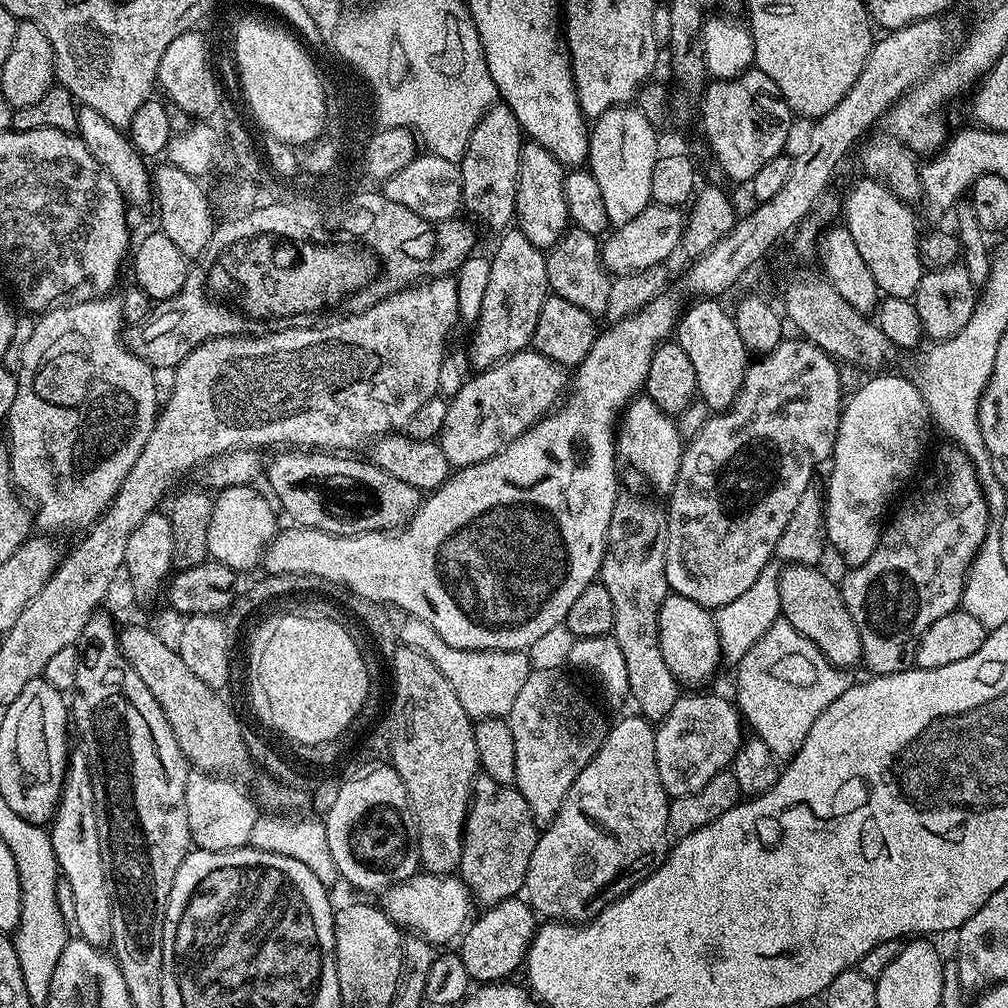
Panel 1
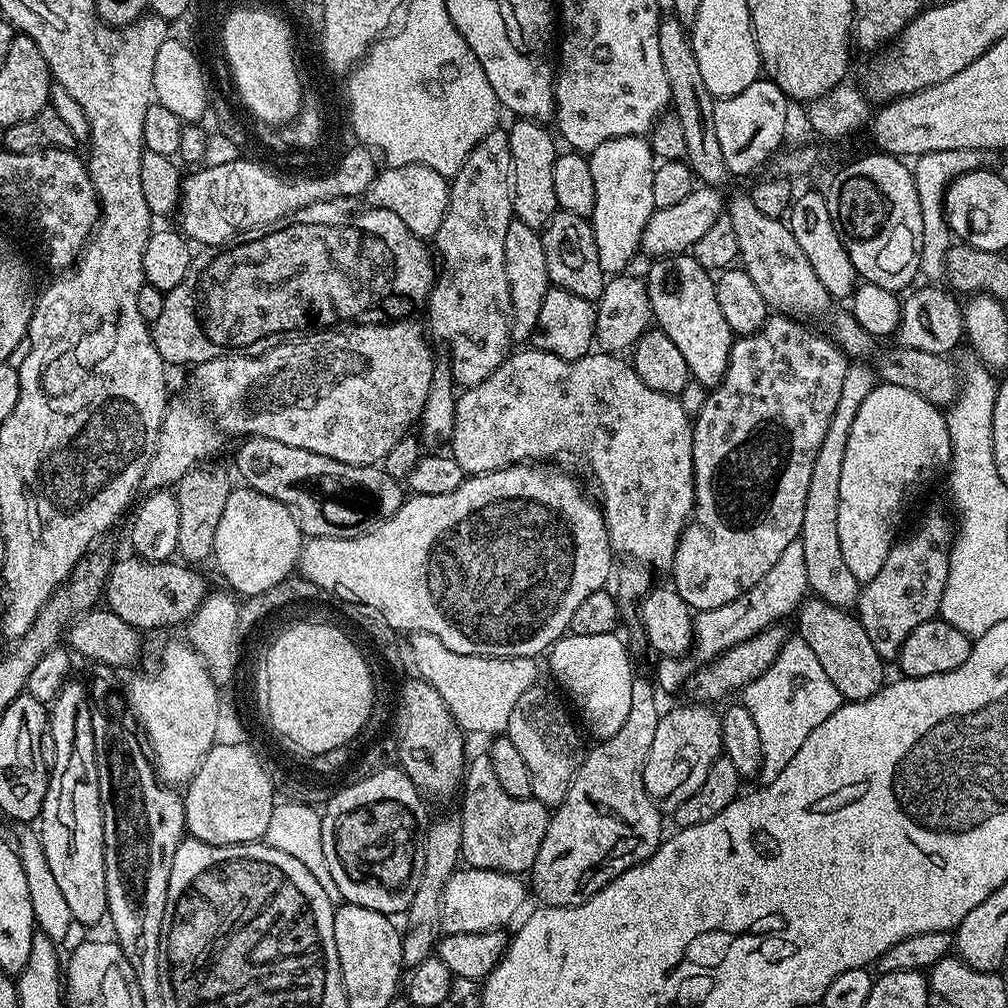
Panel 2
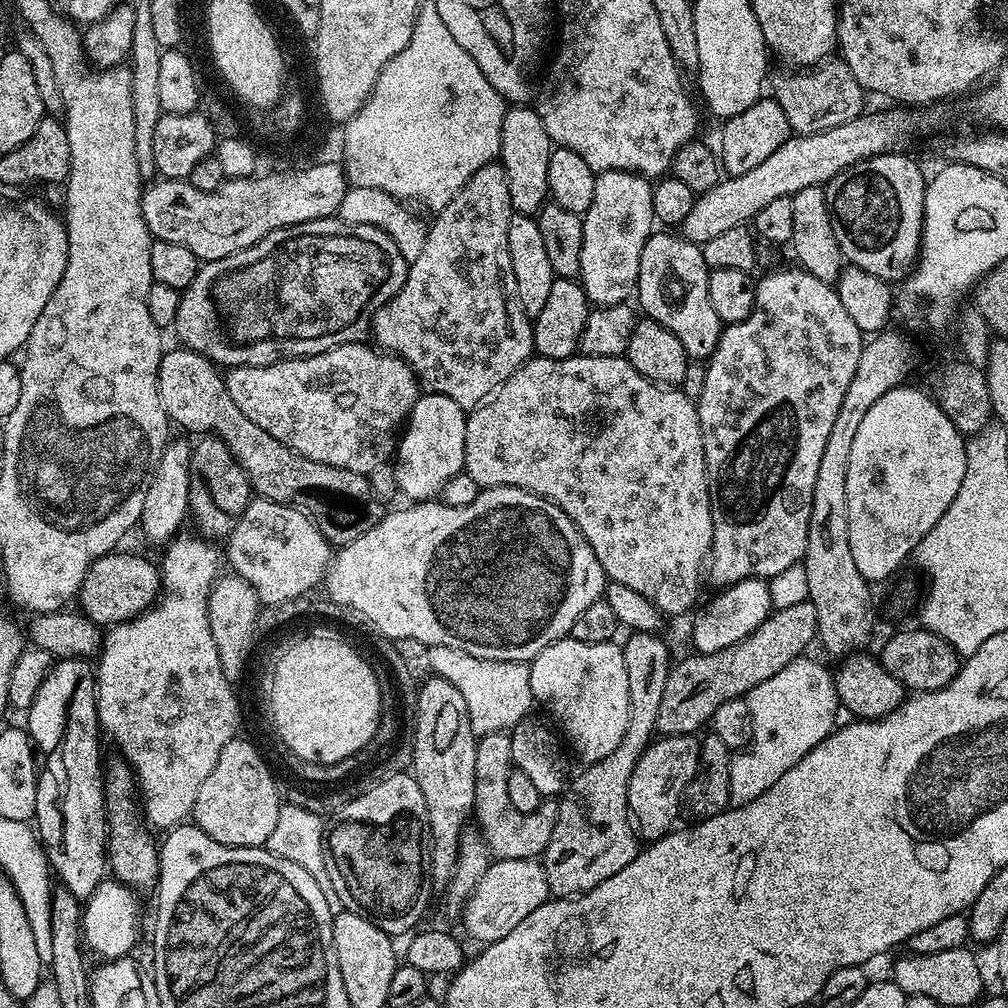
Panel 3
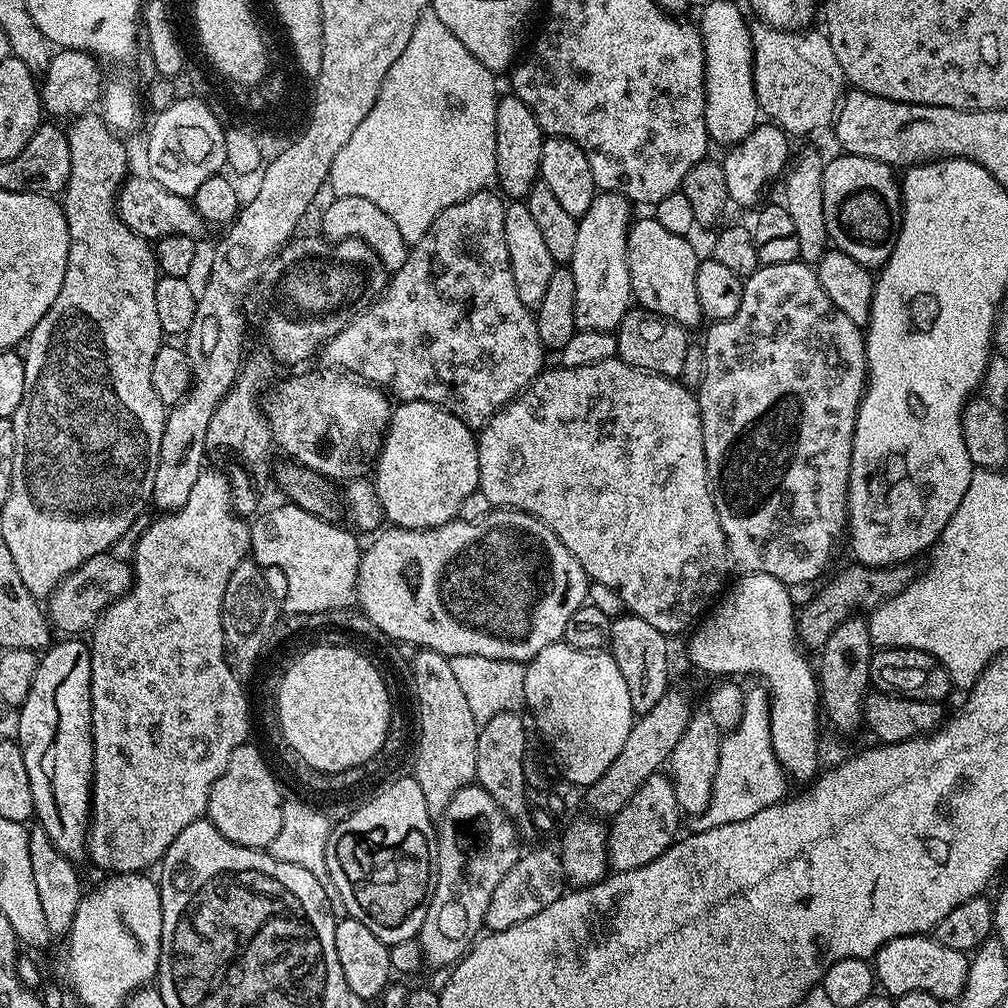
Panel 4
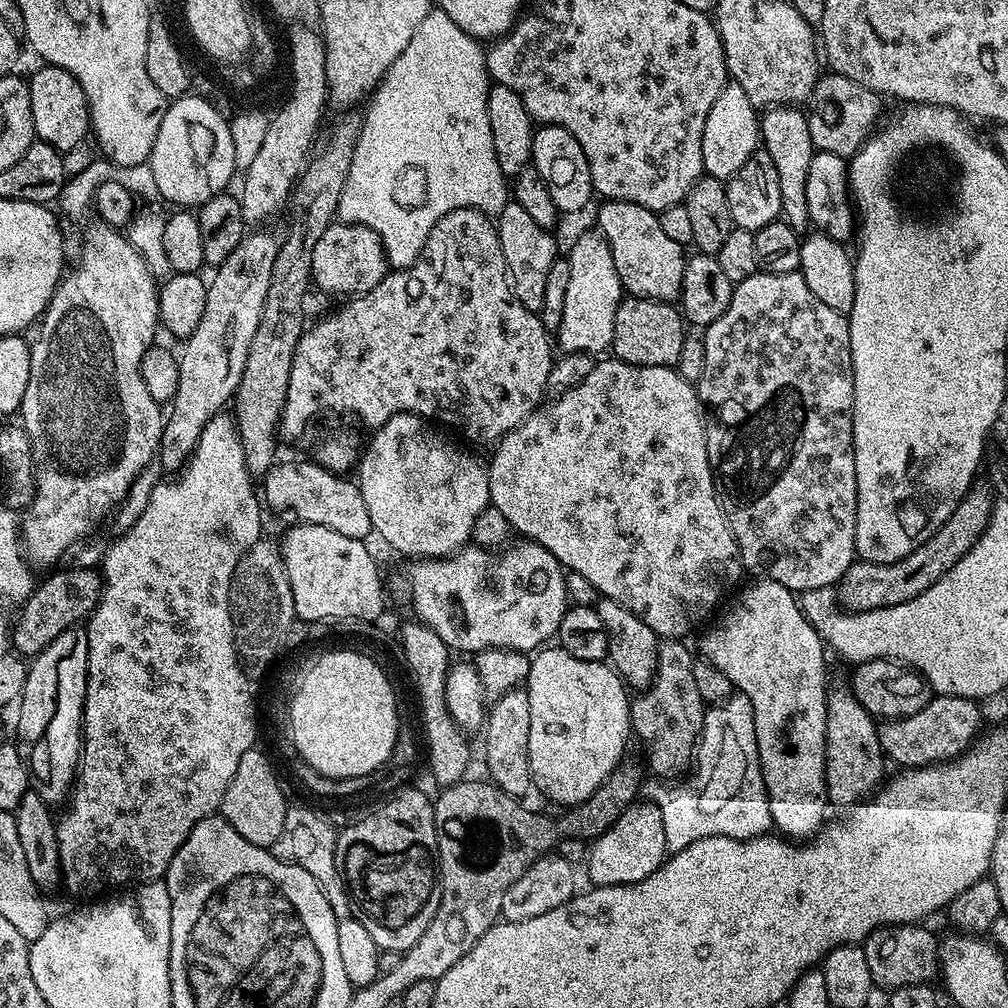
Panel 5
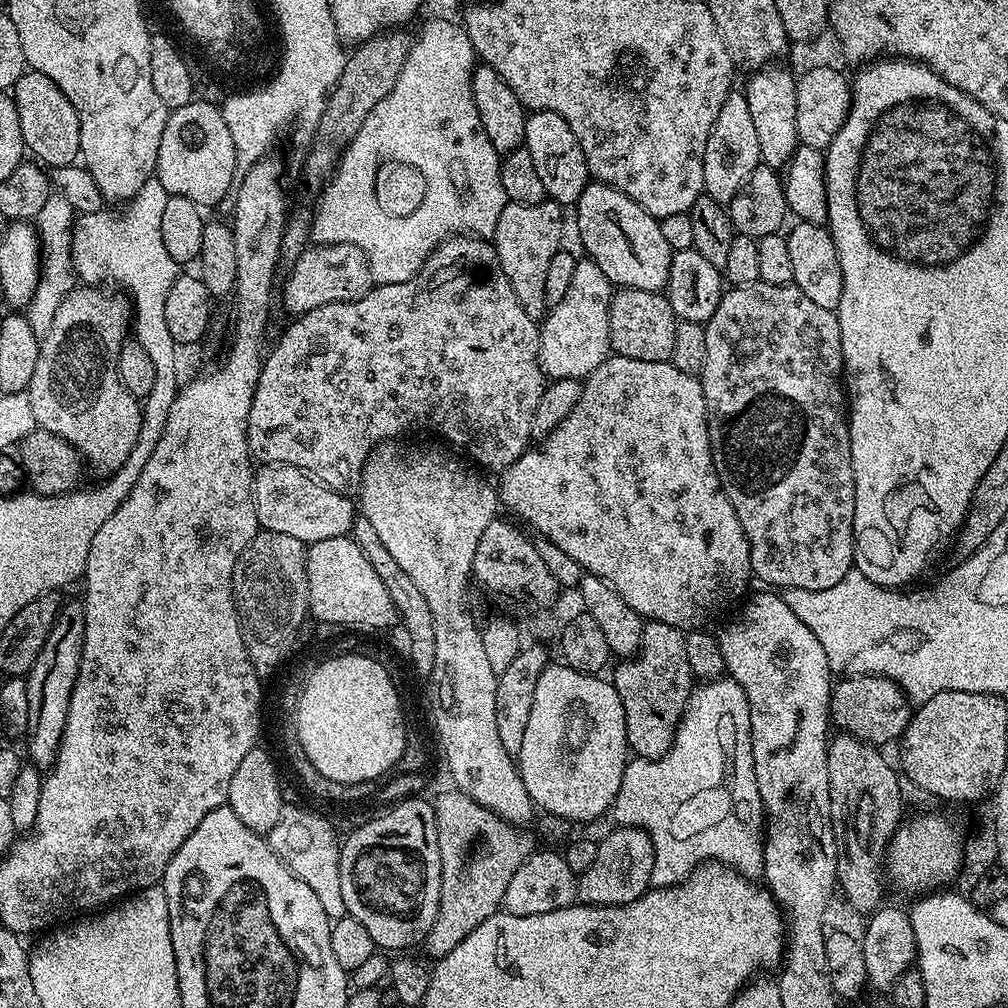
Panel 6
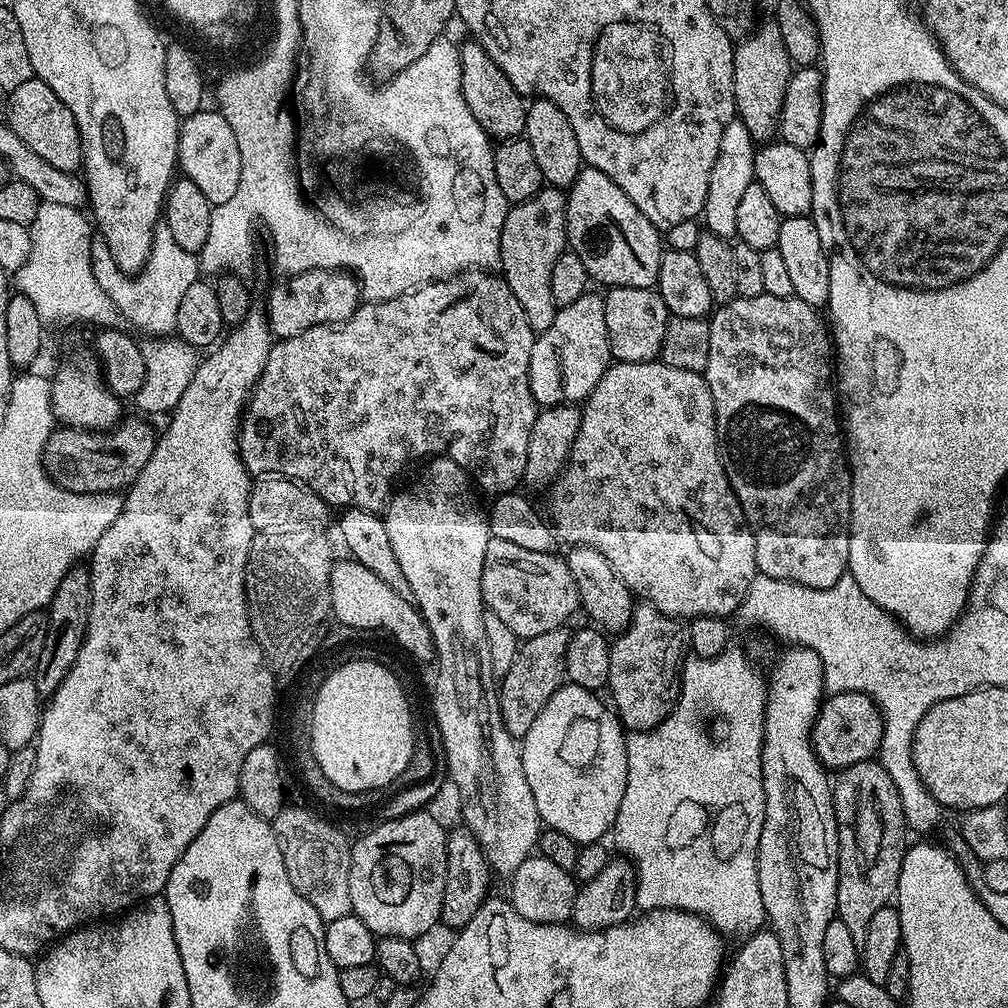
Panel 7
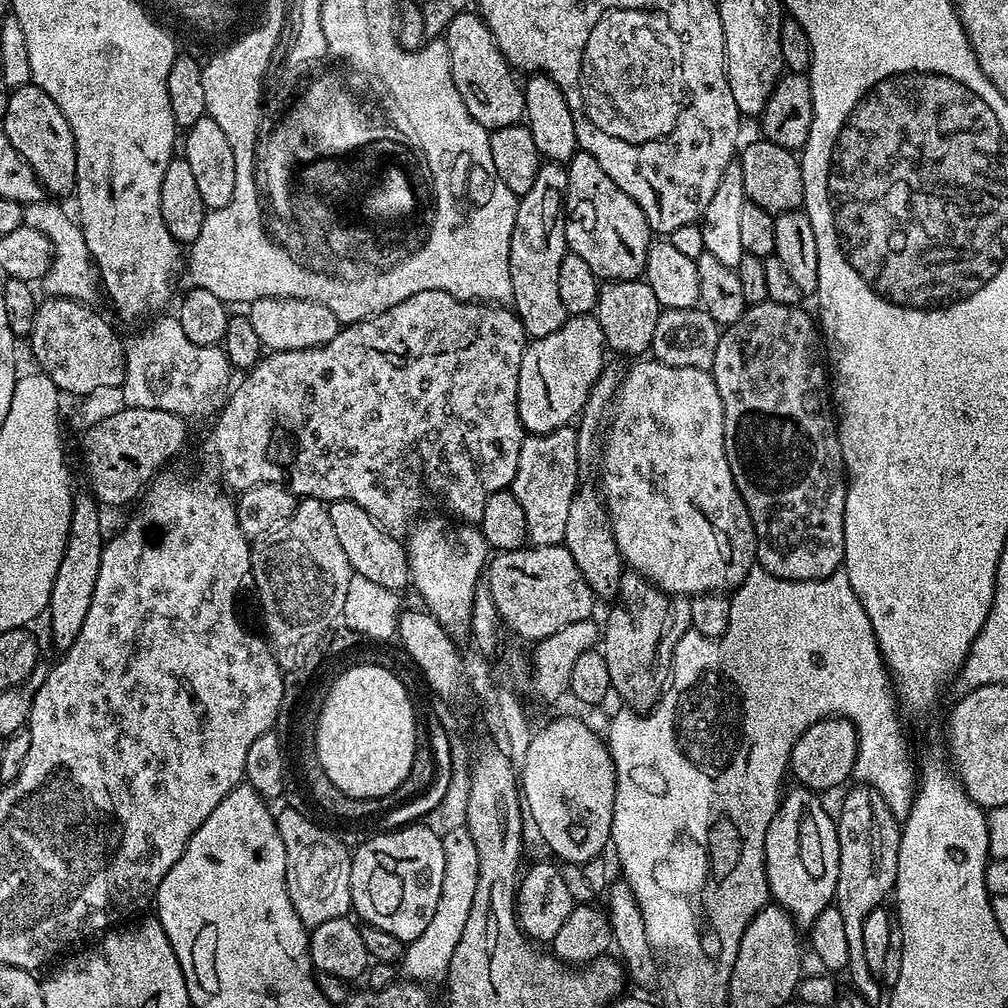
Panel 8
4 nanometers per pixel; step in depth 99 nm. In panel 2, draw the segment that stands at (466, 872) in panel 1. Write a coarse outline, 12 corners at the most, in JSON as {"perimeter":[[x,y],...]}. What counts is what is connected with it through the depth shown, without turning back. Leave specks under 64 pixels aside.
{"perimeter":[[486,754],[467,761],[463,863],[531,873],[550,809],[510,798]]}

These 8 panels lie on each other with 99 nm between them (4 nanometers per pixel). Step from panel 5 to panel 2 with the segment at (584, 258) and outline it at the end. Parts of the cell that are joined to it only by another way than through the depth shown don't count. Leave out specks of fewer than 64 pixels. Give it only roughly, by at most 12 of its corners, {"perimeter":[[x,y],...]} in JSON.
{"perimeter":[[643,136],[588,156],[590,223],[605,274],[641,251],[654,206],[654,159]]}

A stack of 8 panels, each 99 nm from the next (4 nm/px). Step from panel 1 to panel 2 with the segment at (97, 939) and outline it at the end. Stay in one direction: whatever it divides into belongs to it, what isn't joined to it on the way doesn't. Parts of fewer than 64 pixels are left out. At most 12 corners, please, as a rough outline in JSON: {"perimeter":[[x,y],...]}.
{"perimeter":[[87,687],[50,705],[38,817],[77,925],[108,915],[104,815]]}

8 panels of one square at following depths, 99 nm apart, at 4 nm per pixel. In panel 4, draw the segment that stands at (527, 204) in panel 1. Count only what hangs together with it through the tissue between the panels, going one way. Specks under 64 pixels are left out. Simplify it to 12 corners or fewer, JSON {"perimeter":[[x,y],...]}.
{"perimeter":[[516,96],[496,101],[496,178],[509,201],[540,179],[546,137]]}

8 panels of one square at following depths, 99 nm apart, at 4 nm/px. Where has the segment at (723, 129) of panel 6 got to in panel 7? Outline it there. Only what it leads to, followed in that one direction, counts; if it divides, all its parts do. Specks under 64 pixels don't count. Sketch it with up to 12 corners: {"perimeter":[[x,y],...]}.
{"perimeter":[[739,118],[722,130],[702,224],[736,236],[757,145]]}

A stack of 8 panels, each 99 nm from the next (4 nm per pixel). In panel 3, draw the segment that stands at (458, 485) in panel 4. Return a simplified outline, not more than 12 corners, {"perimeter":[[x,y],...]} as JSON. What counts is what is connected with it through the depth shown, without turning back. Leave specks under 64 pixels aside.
{"perimeter":[[417,396],[394,453],[396,486],[428,502],[464,471],[466,410]]}

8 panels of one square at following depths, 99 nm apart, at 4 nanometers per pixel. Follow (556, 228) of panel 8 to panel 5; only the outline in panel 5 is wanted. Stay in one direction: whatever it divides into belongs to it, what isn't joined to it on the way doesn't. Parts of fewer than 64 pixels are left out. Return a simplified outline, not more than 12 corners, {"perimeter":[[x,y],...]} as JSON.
{"perimeter":[[515,202],[495,217],[514,294],[538,314],[553,233]]}

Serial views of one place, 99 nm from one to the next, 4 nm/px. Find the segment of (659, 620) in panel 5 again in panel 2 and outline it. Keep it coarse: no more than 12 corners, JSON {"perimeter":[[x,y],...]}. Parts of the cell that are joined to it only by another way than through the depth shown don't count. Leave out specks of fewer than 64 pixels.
{"perimeter":[[513,351],[456,397],[468,476],[581,460],[671,569],[693,421],[619,355]]}

